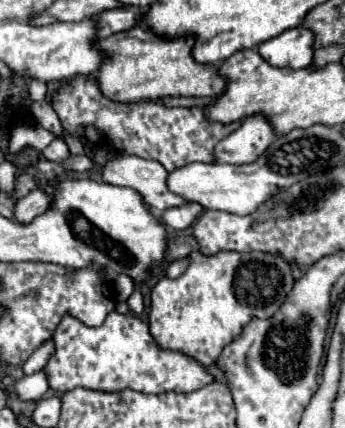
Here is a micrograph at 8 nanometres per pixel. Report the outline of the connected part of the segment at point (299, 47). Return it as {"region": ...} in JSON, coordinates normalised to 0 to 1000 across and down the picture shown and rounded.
{"region":[[[881,63],[829,68],[823,77],[754,100],[748,124],[788,157],[893,157],[904,143],[904,77]]]}

